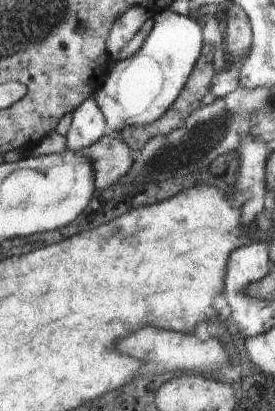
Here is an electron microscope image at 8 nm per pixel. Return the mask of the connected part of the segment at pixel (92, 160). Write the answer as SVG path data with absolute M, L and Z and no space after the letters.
M111 134L101 136L93 144L76 151L76 155L88 160L97 194L121 179L133 159L130 148Z

